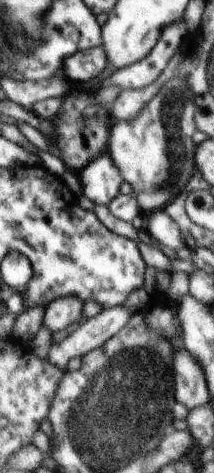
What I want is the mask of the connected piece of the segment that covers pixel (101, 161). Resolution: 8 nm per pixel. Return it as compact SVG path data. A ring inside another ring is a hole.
M104 154L91 159L82 169L80 175L80 194L84 194L95 205L109 204L117 195L124 182L121 173L111 157Z

